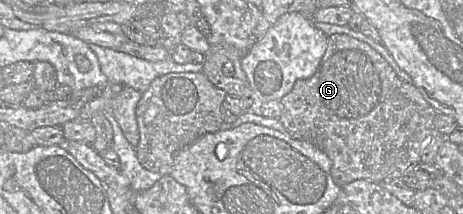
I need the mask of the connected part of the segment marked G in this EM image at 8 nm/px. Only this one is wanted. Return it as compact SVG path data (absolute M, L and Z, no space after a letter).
M334 34L328 37L326 52L315 74L308 79L297 80L292 90L280 99L282 112L278 118L286 132L294 139L306 141L324 152L332 161L331 175L334 182L343 187L358 179L381 182L395 178L403 178L405 172L421 162L421 149L434 128L437 111L428 103L414 84L402 81L384 58L368 44L345 34Z

